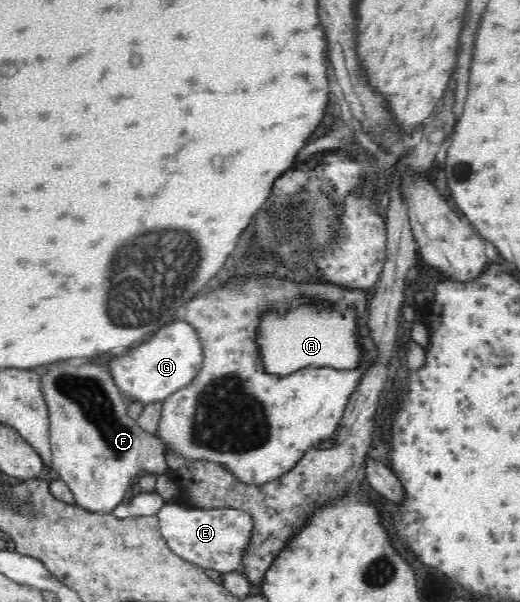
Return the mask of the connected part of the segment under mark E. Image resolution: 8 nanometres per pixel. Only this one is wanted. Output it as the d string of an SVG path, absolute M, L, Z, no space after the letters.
M165 503L156 514L160 521L160 532L167 540L171 551L179 557L203 569L219 573L239 571L243 565L243 553L251 543L253 518L243 511L231 508L193 508Z

